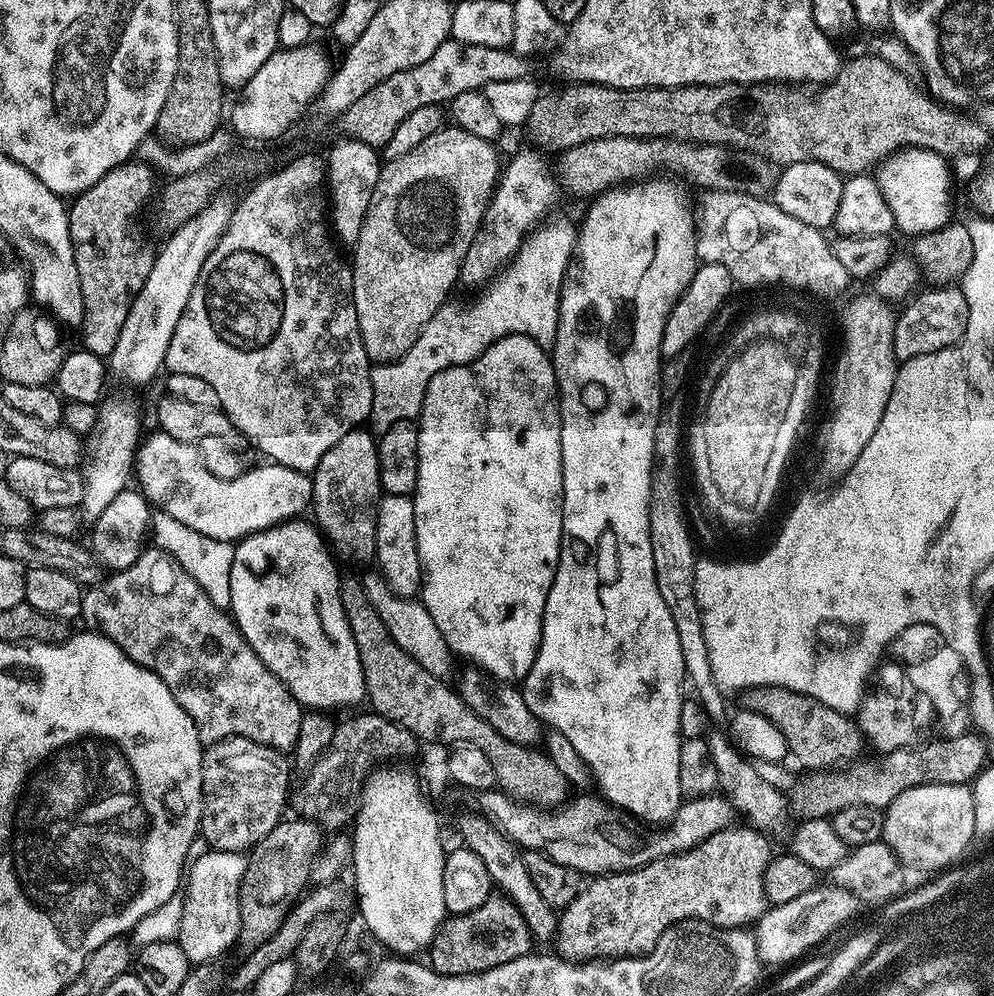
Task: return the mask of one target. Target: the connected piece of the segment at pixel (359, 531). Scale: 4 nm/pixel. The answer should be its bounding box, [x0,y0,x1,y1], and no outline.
[311,427,382,556]

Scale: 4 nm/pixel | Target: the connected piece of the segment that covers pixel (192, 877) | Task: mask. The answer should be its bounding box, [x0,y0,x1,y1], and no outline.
[178,850,248,965]

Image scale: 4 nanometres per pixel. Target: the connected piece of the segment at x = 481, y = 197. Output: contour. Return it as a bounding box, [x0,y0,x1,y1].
[350,126,502,364]

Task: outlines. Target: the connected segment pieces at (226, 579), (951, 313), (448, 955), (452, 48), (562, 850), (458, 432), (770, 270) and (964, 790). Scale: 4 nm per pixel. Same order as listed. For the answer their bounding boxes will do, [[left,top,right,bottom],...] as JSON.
[[150,510,234,609],[892,286,968,360],[430,894,533,976],[338,39,521,150],[479,790,734,878],[412,336,564,682],[694,191,850,298],[883,784,975,870]]

